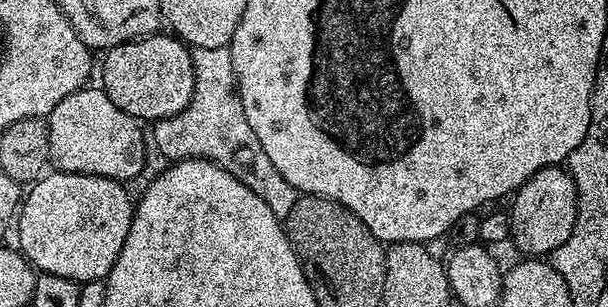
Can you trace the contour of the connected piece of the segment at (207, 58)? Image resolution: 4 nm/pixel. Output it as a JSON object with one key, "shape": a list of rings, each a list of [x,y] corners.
{"shape":[[[200,47],[194,49],[190,54],[190,63],[194,66],[194,90],[190,93],[190,102],[176,115],[153,122],[153,148],[155,145],[159,155],[167,157],[165,160],[170,163],[185,161],[188,157],[203,157],[205,161],[216,163],[224,171],[240,179],[244,187],[256,191],[256,195],[260,195],[260,199],[264,199],[264,203],[272,207],[272,215],[285,219],[288,211],[296,207],[300,194],[292,187],[292,183],[288,183],[288,179],[284,179],[284,175],[280,175],[280,171],[276,171],[272,159],[264,155],[264,147],[260,147],[260,139],[256,139],[248,119],[244,119],[244,107],[240,103],[238,80],[232,71],[232,55],[229,48]]]}

